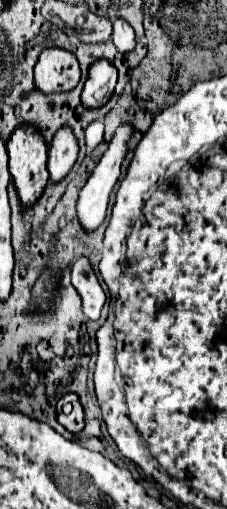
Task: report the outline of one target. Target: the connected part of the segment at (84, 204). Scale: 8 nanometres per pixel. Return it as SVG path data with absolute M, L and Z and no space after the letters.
M131 124L121 126L115 132L115 136L109 144L109 150L103 154L103 158L99 160L99 164L95 166L89 180L85 182L85 186L79 192L77 218L83 226L83 230L87 230L87 232L97 230L105 222L111 192L119 180L121 162L125 158L125 150L127 150L127 142L131 140L131 134L133 134Z

